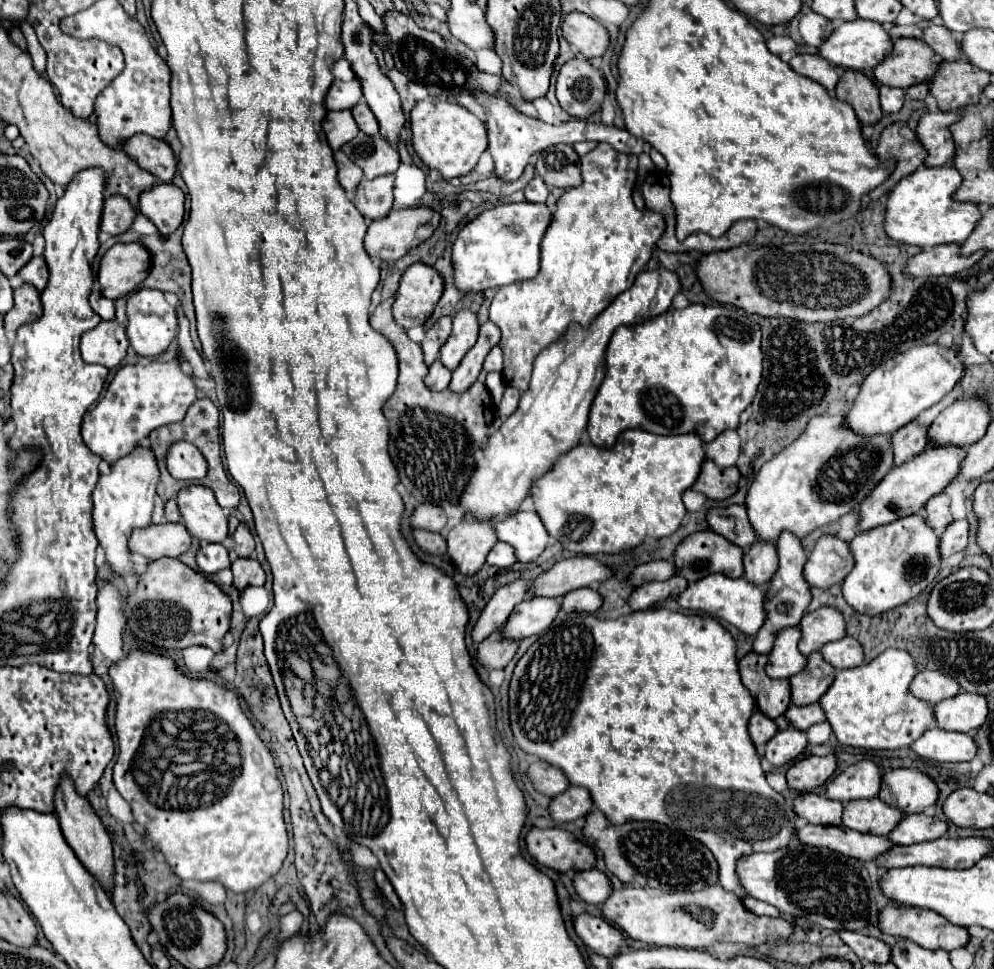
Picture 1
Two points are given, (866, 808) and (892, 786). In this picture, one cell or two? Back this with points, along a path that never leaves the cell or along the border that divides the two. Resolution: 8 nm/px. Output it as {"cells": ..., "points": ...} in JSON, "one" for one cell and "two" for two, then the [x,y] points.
{"cells":"two","points":[[879,796],[883,801],[886,801],[889,805],[895,806],[897,807],[897,809],[902,809],[906,813],[906,815]]}

